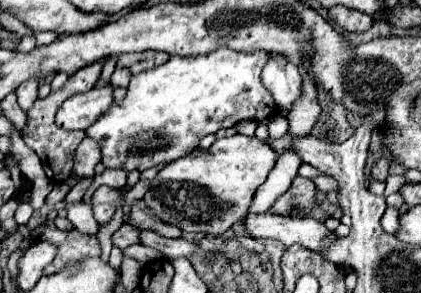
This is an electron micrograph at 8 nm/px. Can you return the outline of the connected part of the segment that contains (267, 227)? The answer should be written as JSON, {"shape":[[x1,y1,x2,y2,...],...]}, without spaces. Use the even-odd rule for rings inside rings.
{"shape":[[249,214,243,222,243,236,249,238,279,238,285,246,299,244,309,250,325,246,331,230,311,216,277,216,277,214]]}

